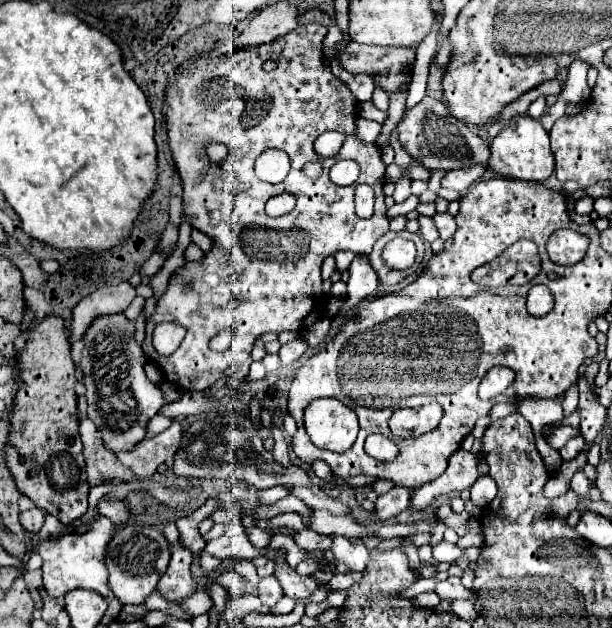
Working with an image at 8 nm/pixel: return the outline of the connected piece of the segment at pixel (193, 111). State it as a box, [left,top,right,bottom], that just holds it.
[143,24,389,392]

